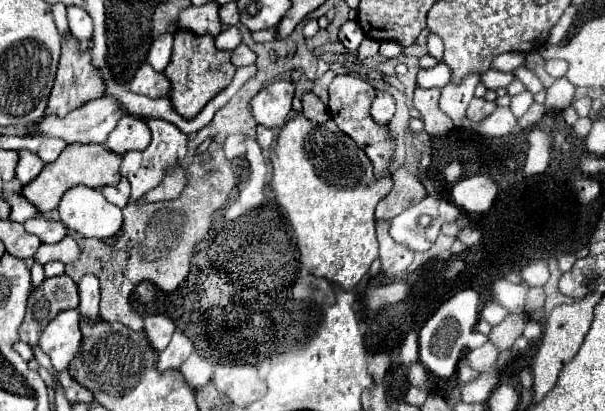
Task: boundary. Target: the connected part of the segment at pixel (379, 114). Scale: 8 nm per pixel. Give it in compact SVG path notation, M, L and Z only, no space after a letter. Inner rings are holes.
M377 92L373 106L371 106L371 116L379 124L387 124L395 114L395 98L389 92Z

